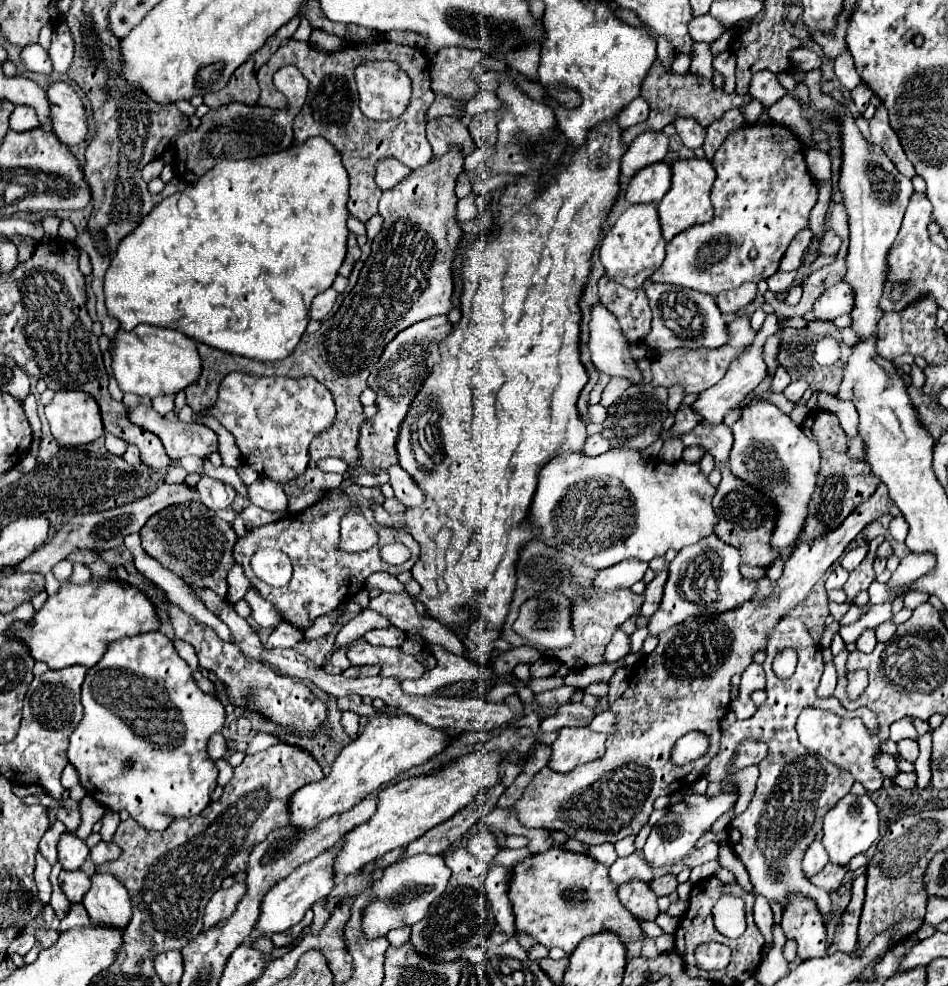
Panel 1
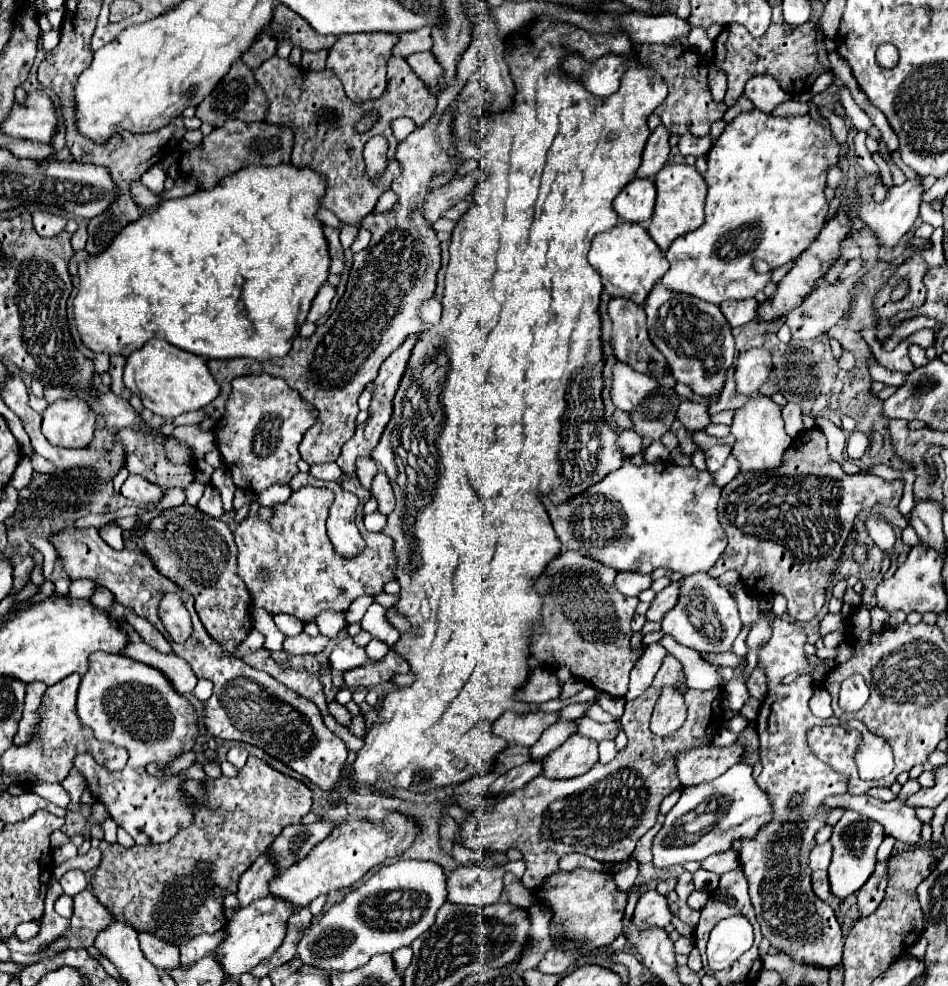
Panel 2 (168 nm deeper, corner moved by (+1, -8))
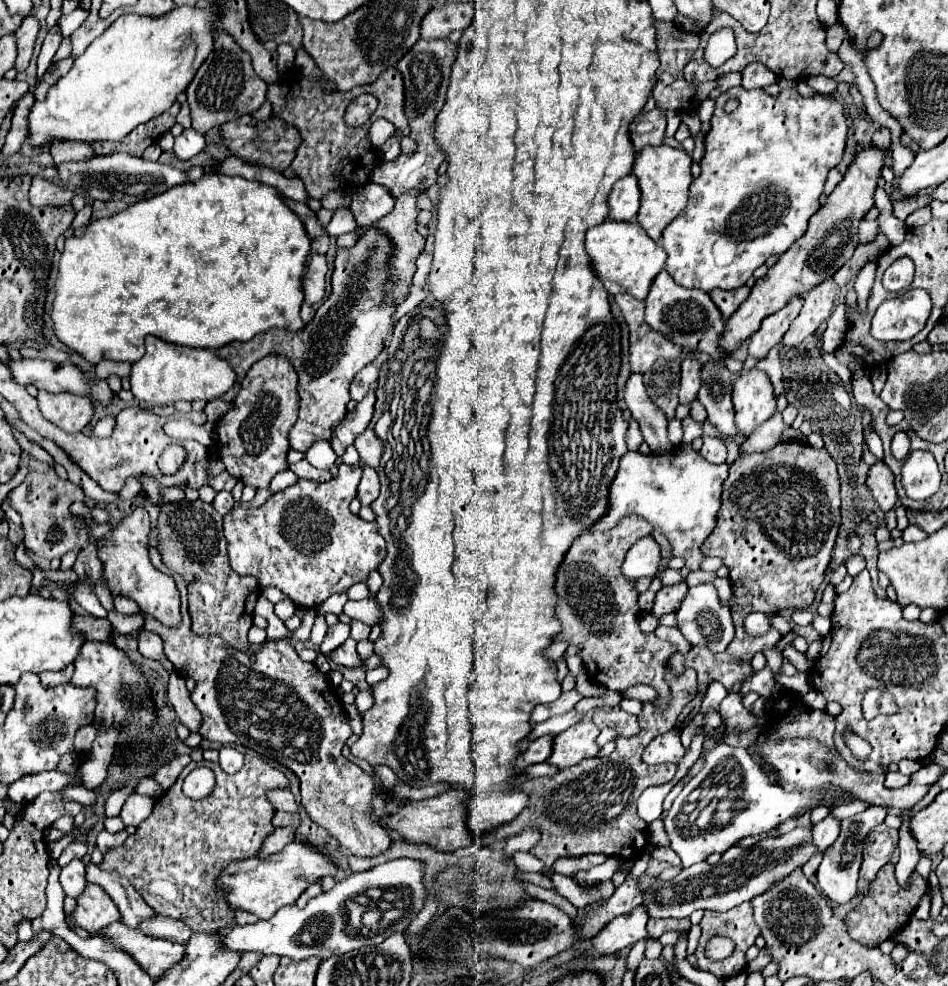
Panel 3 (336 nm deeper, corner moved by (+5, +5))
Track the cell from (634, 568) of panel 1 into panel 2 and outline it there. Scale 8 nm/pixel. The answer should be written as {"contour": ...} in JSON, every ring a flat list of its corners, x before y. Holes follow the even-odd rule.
{"contour":[[619,572,615,578,615,588,625,596,639,596,651,586,651,576,637,572]]}

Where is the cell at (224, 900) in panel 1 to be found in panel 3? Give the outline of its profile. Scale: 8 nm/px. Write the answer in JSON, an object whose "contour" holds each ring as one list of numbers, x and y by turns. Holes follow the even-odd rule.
{"contour":[[287,827,285,829,275,829,273,833,269,833,269,837,263,839,263,845,261,845,257,855,259,857,269,857,269,855,281,851,293,837,295,837,293,829,287,829]]}

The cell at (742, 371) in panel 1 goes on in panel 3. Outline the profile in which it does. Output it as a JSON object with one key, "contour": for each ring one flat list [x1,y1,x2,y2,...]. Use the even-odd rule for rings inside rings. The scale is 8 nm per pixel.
{"contour":[[793,297,787,307,765,317,761,329,753,333,749,339,749,349,747,349,749,355,763,359,771,351,771,347,775,347,781,341,781,337,789,329,789,323,795,319,799,309,801,309,801,297]]}

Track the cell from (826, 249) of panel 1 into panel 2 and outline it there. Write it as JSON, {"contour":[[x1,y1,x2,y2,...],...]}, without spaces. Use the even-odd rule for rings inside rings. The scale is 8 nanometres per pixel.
{"contour":[[847,238,843,244,841,244,841,258,845,258,845,260,853,260,853,258,859,258,859,254,861,254,861,250,859,250,859,244,857,242,853,242,851,238]]}

